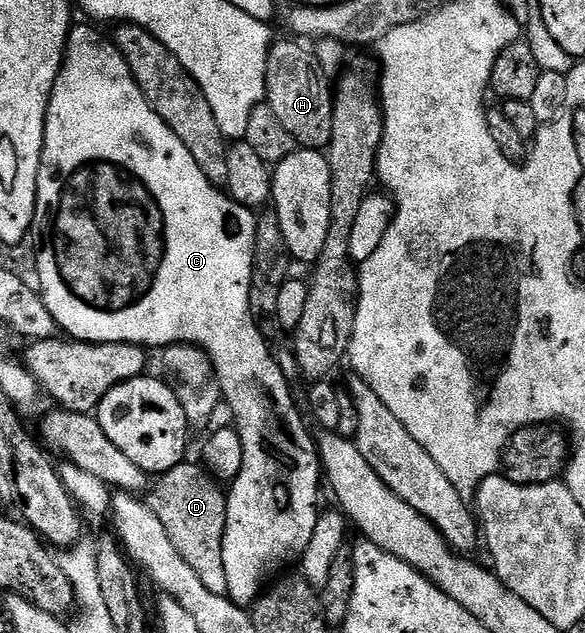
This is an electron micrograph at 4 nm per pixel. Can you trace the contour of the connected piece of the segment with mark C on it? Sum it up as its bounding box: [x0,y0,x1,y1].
[35,24,323,607]

